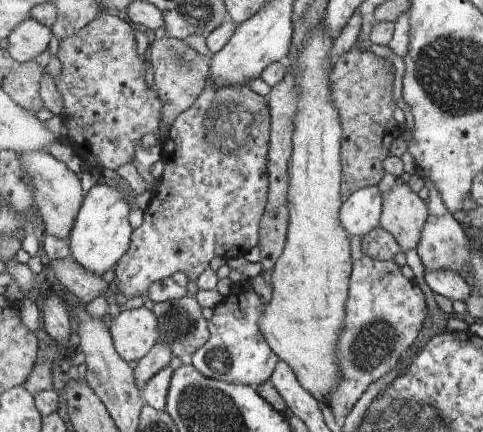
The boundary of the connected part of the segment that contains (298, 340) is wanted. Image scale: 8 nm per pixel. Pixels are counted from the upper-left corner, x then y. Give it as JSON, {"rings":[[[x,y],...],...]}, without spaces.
{"rings":[[[322,21],[304,43],[295,62],[300,69],[296,80],[300,87],[297,99],[298,110],[294,119],[292,137],[292,156],[288,174],[290,186],[288,193],[288,210],[290,220],[286,242],[281,257],[275,261],[271,283],[272,298],[262,313],[261,330],[267,343],[280,357],[281,361],[290,364],[297,373],[299,383],[315,399],[330,407],[330,399],[338,388],[342,378],[342,367],[338,355],[341,348],[338,341],[345,327],[346,303],[349,301],[350,275],[353,273],[351,258],[351,235],[342,226],[342,123],[336,107],[333,105],[330,91],[330,73],[333,71],[330,51],[334,41],[330,33],[322,27]]]}

